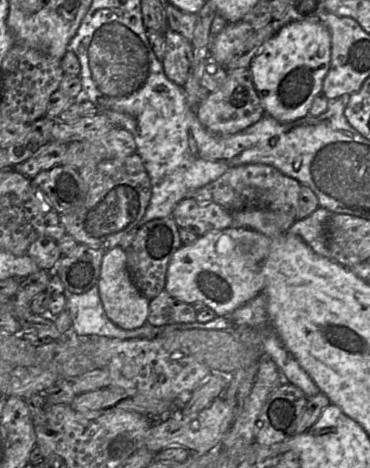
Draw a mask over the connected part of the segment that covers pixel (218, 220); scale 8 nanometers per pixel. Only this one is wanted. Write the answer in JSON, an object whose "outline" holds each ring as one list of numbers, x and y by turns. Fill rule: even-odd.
{"outline":[[185,198,178,202,171,217,179,228,187,229,197,236,233,226,231,213,216,203,199,202]]}

